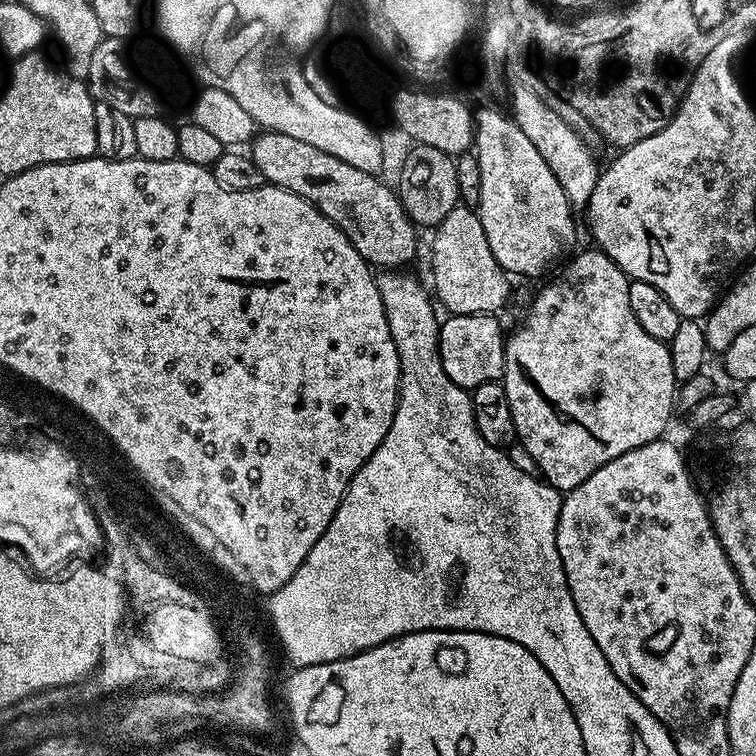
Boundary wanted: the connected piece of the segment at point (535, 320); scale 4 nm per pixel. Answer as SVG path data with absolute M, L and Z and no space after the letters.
M595 246L589 248L589 252L578 253L579 251L577 251L555 273L557 276L533 298L524 325L514 329L513 332L511 329L504 346L502 383L506 390L506 398L510 398L510 414L514 414L516 440L534 457L534 462L538 462L540 476L553 488L557 488L561 494L567 494L582 482L586 482L586 478L590 478L590 474L594 474L594 470L606 466L606 462L634 450L638 446L646 446L650 442L661 439L667 433L664 431L667 430L668 419L672 416L672 404L674 408L678 400L678 381L674 374L674 366L670 366L670 350L667 343L652 337L651 334L646 334L646 330L642 330L641 324L638 323L638 318L634 318L634 310L630 310L630 294L628 293L630 277L599 248Z

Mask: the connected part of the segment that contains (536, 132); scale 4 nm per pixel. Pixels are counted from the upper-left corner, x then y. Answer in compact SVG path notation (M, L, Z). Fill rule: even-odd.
M508 78L506 84L509 94L512 95L512 108L510 107L512 119L516 121L522 134L526 134L526 138L530 138L530 142L534 142L538 154L542 154L542 158L546 158L546 166L550 166L550 170L554 170L554 178L558 178L558 186L562 186L573 209L587 209L592 203L594 186L596 179L601 174L601 169L598 164L596 168L596 160L592 157L591 150L587 148L586 140L547 102L534 94L529 82L524 83L521 79Z

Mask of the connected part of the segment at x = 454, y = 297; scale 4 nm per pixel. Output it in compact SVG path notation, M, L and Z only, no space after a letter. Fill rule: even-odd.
M458 206L442 218L440 224L435 225L432 236L432 284L435 299L445 313L457 316L458 314L496 314L499 308L508 300L509 273L494 258L490 250L490 242L486 242L486 230L482 230L479 211L475 208Z

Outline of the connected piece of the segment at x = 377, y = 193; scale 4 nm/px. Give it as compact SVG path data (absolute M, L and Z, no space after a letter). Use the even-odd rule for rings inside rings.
M264 130L251 141L251 144L252 161L254 166L258 166L258 170L262 170L265 181L271 187L298 194L298 198L314 205L323 216L330 218L330 222L334 222L334 226L344 231L354 250L358 250L358 254L362 254L362 258L368 261L369 265L380 270L400 270L415 258L417 225L413 224L412 219L406 214L399 195L393 189L391 192L379 180L379 175L358 170L350 166L350 162L342 162L342 158L334 158L334 154L326 154L326 150L318 150L318 146L310 146L310 142L301 142L290 134Z

